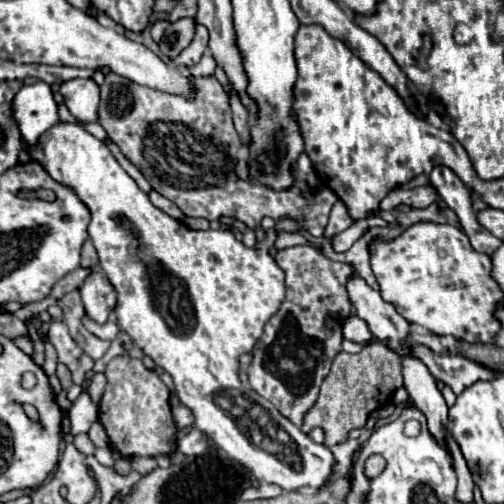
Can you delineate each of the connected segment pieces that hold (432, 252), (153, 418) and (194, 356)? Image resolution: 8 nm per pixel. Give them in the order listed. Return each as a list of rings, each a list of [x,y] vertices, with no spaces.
[[[416,223],[390,243],[374,241],[372,245],[372,271],[380,283],[382,299],[388,301],[408,323],[416,323],[434,335],[452,335],[466,343],[492,345],[500,323],[492,317],[498,307],[498,285],[490,279],[490,257],[472,249],[468,237],[452,225]]]
[[[130,355],[112,359],[104,373],[108,377],[108,385],[100,401],[98,419],[110,437],[110,445],[124,457],[156,457],[160,453],[172,453],[176,425],[170,411],[170,391],[160,375],[148,369],[140,359],[132,359]]]
[[[58,123],[50,127],[50,131],[42,135],[38,151],[34,151],[34,161],[38,161],[54,181],[70,187],[90,209],[92,221],[88,233],[98,251],[100,267],[118,293],[114,309],[118,325],[144,355],[152,357],[156,365],[172,375],[180,401],[190,407],[196,417],[194,427],[208,433],[230,459],[250,469],[256,479],[276,483],[284,491],[322,487],[334,465],[332,453],[324,445],[314,443],[300,427],[284,419],[272,403],[256,395],[246,395],[238,379],[238,357],[252,351],[262,335],[266,319],[278,311],[284,299],[284,271],[270,253],[244,247],[228,229],[192,231],[184,223],[162,213],[118,165],[106,143],[98,141],[80,125]]]

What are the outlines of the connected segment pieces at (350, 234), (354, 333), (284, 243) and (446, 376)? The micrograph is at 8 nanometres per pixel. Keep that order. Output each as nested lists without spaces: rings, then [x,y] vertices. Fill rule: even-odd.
[[[370,217],[370,219],[362,219],[358,223],[354,223],[352,227],[348,227],[346,231],[338,233],[332,237],[332,249],[336,253],[344,253],[348,251],[366,231],[366,227],[388,227],[388,221],[384,221],[382,217]]]
[[[358,317],[350,319],[350,323],[346,323],[346,327],[344,327],[344,337],[346,337],[348,341],[354,341],[354,343],[368,343],[368,341],[372,341],[370,329],[368,329],[366,323],[362,323],[362,319],[358,319]]]
[[[279,233],[275,241],[275,248],[277,250],[286,249],[296,245],[309,245],[315,248],[315,246],[311,242],[309,242],[304,236],[297,233]]]
[[[410,343],[410,347],[414,347],[414,355],[418,355],[418,359],[430,367],[430,373],[438,381],[452,387],[456,395],[470,387],[470,383],[476,383],[478,379],[492,379],[496,375],[494,371],[486,371],[486,367],[478,367],[478,363],[470,363],[470,359],[462,359],[462,355],[434,355],[430,349],[418,343]]]

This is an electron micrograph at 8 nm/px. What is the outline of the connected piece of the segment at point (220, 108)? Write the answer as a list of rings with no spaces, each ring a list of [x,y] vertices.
[[[108,73],[100,87],[98,123],[120,151],[142,171],[152,189],[174,201],[184,215],[204,217],[208,221],[232,217],[246,223],[252,231],[264,217],[292,217],[300,221],[312,237],[322,237],[330,209],[338,201],[334,191],[324,187],[318,197],[308,201],[294,187],[276,193],[266,191],[262,185],[238,179],[234,163],[242,139],[234,129],[226,91],[216,77],[198,77],[194,79],[194,85],[194,99],[186,99]]]

